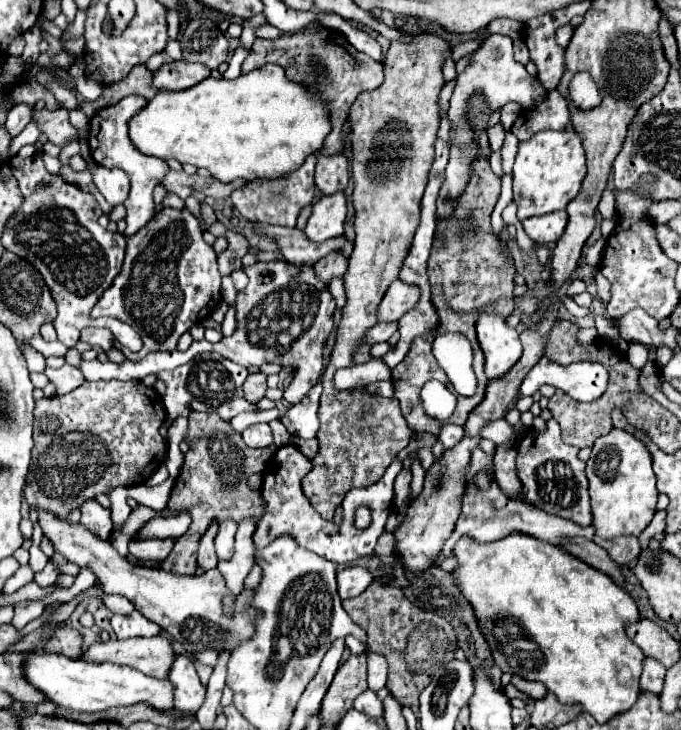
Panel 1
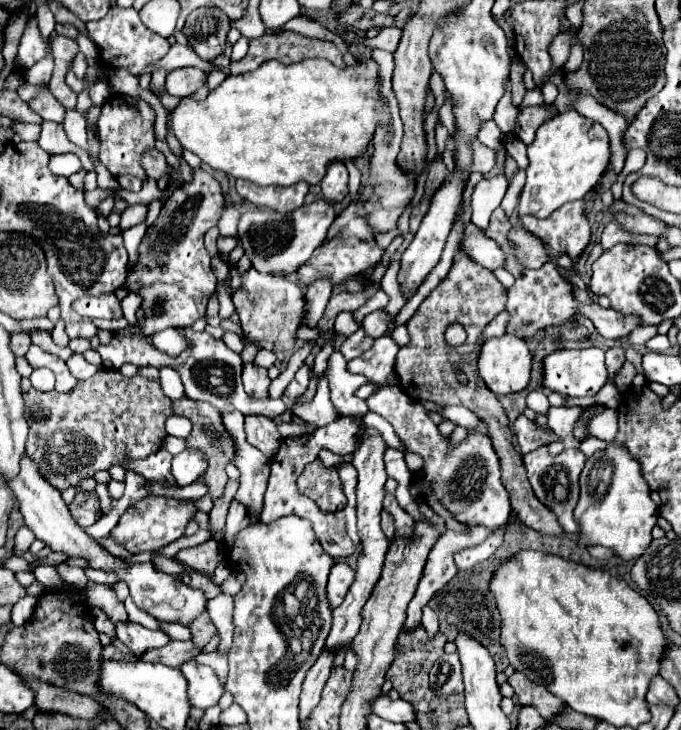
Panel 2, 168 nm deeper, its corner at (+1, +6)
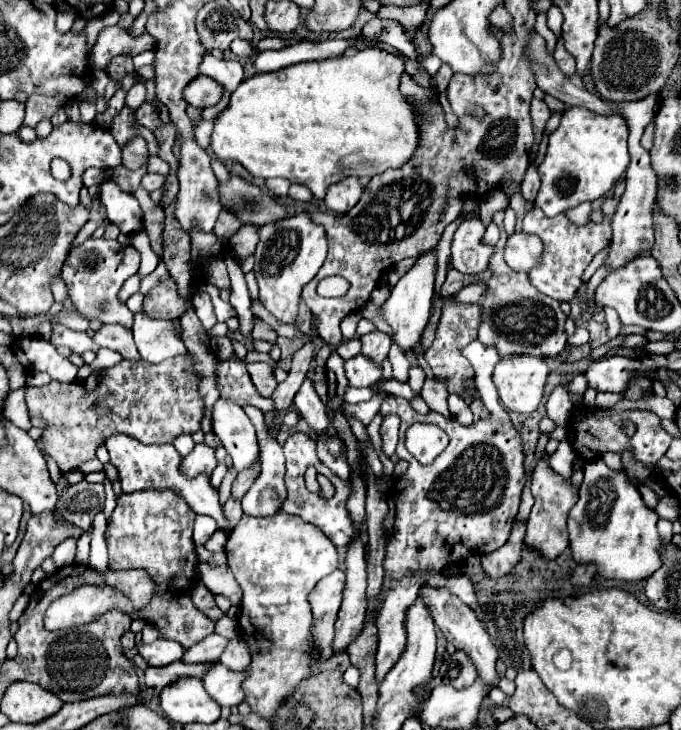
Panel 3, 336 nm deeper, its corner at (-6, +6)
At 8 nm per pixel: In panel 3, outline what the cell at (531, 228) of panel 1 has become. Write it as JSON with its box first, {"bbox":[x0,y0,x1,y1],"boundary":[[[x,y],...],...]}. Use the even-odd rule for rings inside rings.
{"bbox":[524,195,620,301],"boundary":[[[608,195],[602,203],[602,213],[604,213],[602,223],[586,223],[586,225],[574,225],[564,213],[550,219],[538,207],[532,207],[526,213],[524,233],[540,237],[544,243],[544,253],[542,253],[538,265],[528,271],[532,285],[540,293],[544,293],[552,299],[558,299],[558,301],[570,301],[576,295],[576,291],[580,289],[580,275],[590,265],[594,255],[598,251],[606,249],[610,239],[612,239],[612,227],[610,225],[612,225],[612,215],[614,215],[618,203],[620,203],[620,197]]]}

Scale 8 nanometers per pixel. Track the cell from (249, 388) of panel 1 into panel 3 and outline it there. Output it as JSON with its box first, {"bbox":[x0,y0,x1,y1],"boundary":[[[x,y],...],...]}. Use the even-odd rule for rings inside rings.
{"bbox":[246,363,276,397],"boundary":[[[248,363],[246,365],[250,377],[252,377],[252,383],[256,385],[258,393],[262,397],[270,397],[272,391],[276,389],[276,379],[274,379],[274,371],[270,369],[268,363]]]}

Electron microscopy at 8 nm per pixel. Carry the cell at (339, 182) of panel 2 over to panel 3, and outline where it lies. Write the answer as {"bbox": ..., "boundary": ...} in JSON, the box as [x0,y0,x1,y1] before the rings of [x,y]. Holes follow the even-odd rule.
{"bbox":[324,177,362,213],"boundary":[[[348,177],[328,189],[324,203],[334,213],[348,213],[358,203],[360,195],[362,195],[362,187],[360,187],[358,179]]]}

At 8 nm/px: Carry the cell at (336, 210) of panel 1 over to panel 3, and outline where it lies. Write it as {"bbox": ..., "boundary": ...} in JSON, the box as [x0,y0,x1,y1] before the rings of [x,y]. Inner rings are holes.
{"bbox":[254,213,328,323],"boundary":[[[308,213],[290,215],[290,219],[282,219],[280,223],[268,223],[258,229],[260,243],[256,247],[256,263],[254,273],[260,287],[260,303],[280,321],[280,323],[296,323],[300,293],[306,283],[318,273],[326,259],[328,243],[324,229],[308,217]]]}

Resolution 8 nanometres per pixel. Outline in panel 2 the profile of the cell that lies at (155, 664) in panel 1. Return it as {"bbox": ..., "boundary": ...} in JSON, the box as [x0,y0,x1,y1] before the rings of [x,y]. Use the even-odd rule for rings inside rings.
{"bbox":[139,641,201,667],"boundary":[[[169,641],[165,647],[149,649],[139,659],[149,663],[163,663],[167,667],[181,667],[181,663],[193,659],[201,649],[197,649],[191,641]]]}

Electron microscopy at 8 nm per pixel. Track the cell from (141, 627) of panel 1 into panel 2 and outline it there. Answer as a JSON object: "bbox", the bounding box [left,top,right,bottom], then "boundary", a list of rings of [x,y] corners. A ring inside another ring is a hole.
{"bbox":[115,621,169,655],"boundary":[[[133,621],[115,623],[115,633],[133,655],[141,655],[141,651],[147,651],[149,647],[163,647],[165,643],[169,643],[169,635],[165,635],[163,631],[153,631]]]}

